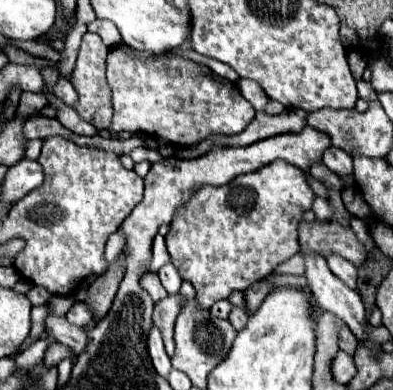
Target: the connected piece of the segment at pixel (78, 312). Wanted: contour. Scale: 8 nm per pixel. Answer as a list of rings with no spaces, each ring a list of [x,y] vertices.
[[[76,303],[68,311],[66,319],[70,319],[70,323],[74,323],[74,325],[84,325],[84,327],[94,323],[94,315],[92,315],[92,311],[90,311],[90,307],[86,303]]]

